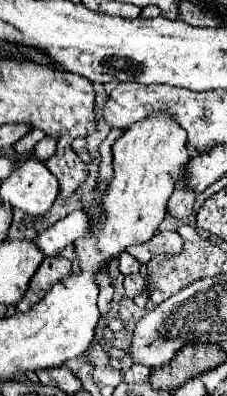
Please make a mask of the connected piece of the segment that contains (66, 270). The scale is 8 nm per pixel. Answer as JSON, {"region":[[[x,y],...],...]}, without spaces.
{"region":[[[46,257],[34,277],[30,279],[28,293],[22,297],[22,301],[16,305],[16,313],[28,313],[42,297],[52,289],[56,281],[64,281],[72,275],[70,261],[66,257]]]}

